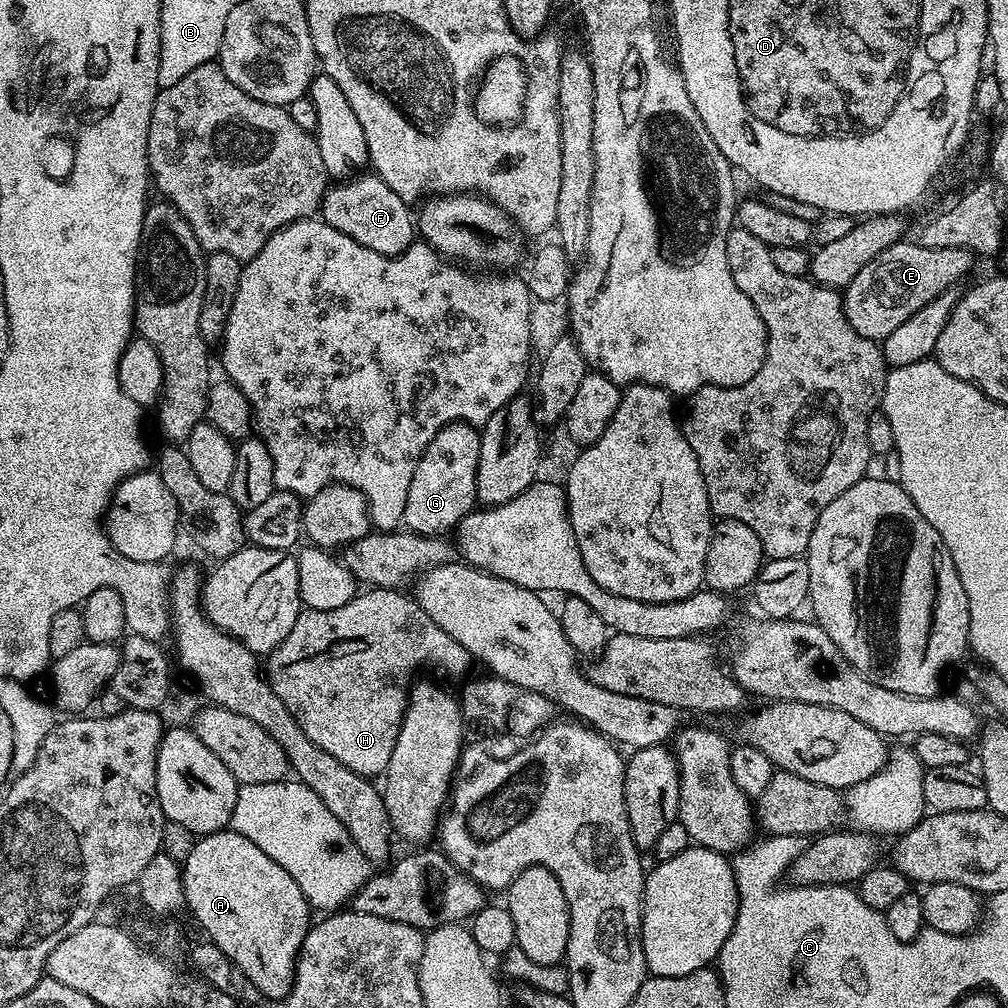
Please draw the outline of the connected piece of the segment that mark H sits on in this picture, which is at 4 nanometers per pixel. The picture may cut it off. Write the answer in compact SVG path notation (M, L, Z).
M369 587L357 594L350 602L346 602L346 606L338 606L338 610L301 611L300 617L294 622L294 630L290 630L288 637L266 656L266 679L271 684L274 694L278 694L278 698L282 698L282 702L286 704L286 710L290 710L290 714L298 722L298 726L302 728L306 738L310 738L310 742L314 742L314 746L318 746L326 754L330 754L338 762L342 762L342 766L354 770L354 774L359 776L380 778L387 773L390 754L394 754L394 742L398 742L398 734L404 721L404 711L407 710L410 703L408 679L423 664L432 663L444 676L464 676L468 672L468 667L473 667L474 664L471 654L458 642L454 642L454 638L450 638L450 634L446 634L446 630L442 630L436 625L430 618L430 614L426 614L426 610L422 610L422 606L417 604L411 595L403 596L404 594L403 591L395 588Z

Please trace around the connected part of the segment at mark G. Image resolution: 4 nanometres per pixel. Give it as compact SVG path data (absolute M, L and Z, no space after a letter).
M447 424L426 446L406 494L403 527L419 536L439 536L451 533L460 519L477 507L476 471L480 453L480 432L471 424Z

